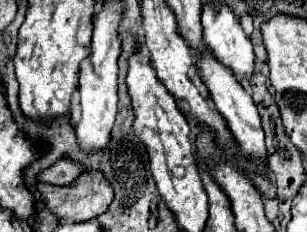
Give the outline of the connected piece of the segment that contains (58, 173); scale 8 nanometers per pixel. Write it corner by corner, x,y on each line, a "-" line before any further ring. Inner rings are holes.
59,159
55,165
43,169
37,175
39,183
51,183
51,185
69,185
73,179
77,179
81,175
81,167
67,161
67,159

